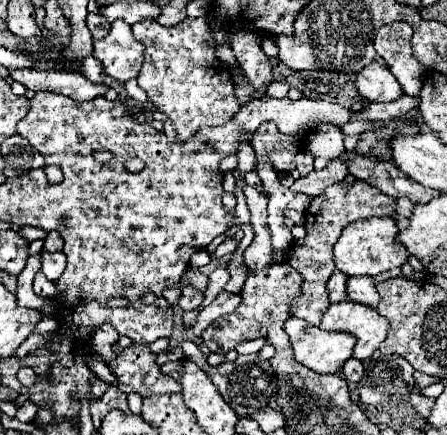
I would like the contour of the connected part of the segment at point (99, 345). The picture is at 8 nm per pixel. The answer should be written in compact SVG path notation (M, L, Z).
M102 325L94 337L90 339L94 351L102 357L102 361L110 363L110 359L114 359L114 351L112 351L112 345L118 341L118 331L110 325Z

